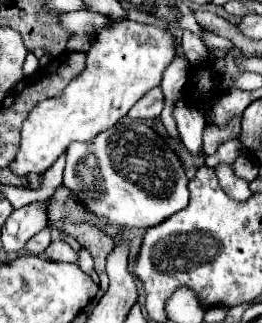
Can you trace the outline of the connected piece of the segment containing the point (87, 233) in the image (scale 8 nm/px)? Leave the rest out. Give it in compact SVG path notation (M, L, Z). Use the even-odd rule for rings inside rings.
M59 185L57 191L49 197L47 225L53 227L53 229L57 229L57 231L61 231L61 233L71 235L73 239L77 239L77 243L79 243L81 247L89 249L89 253L91 253L93 259L95 259L95 271L97 271L97 275L101 277L101 283L99 283L99 285L101 285L101 291L99 291L99 295L97 295L97 299L99 299L99 297L105 293L107 283L109 283L109 277L107 277L107 273L105 273L105 257L107 257L107 253L115 247L113 237L103 231L103 227L109 225L109 221L105 221L103 217L93 217L93 215L89 213L89 209L85 209L83 205L79 205L79 201L73 201L73 193L69 193L69 189L65 189L65 185Z

